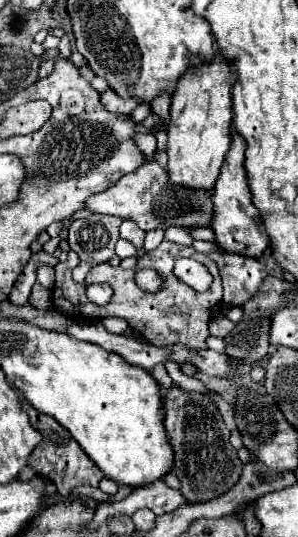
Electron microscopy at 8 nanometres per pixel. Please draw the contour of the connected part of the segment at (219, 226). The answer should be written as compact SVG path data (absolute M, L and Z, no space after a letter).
M231 129L231 149L225 157L225 171L219 175L217 185L213 189L213 205L215 205L215 217L211 217L211 229L215 233L215 247L223 249L225 253L239 253L245 257L261 257L263 251L269 247L269 237L265 231L265 225L261 221L261 213L251 201L251 189L247 183L247 169L245 169L245 139Z

